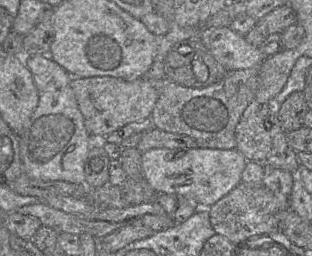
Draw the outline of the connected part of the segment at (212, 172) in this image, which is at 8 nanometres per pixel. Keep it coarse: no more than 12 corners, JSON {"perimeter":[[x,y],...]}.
{"perimeter":[[236,149],[142,153],[158,194],[210,208],[242,182]]}

